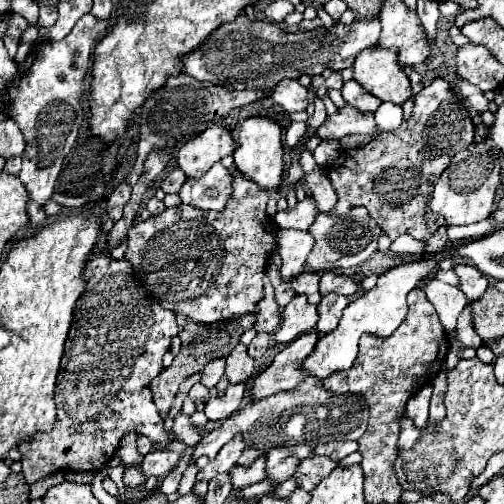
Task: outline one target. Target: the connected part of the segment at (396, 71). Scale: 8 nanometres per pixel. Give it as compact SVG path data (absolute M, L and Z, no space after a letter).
M367 48L353 64L353 80L379 100L403 104L409 96L409 78L397 64L397 52L387 48Z

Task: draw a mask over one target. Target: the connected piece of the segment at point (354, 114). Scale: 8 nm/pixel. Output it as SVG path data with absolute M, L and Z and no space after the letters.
M345 106L325 120L325 124L317 130L317 136L321 136L323 140L339 140L349 134L373 134L375 130L377 126L373 114L363 114L353 106Z

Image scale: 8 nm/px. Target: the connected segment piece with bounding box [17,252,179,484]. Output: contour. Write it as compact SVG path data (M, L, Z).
M101 252L87 262L83 278L87 282L87 290L81 294L75 306L75 316L67 336L65 354L61 360L61 370L55 388L57 422L51 432L37 432L17 446L27 484L33 484L59 470L101 470L115 454L115 448L125 432L145 434L161 444L175 440L173 432L163 430L163 420L149 392L149 382L163 370L163 354L169 350L173 334L179 332L175 314L163 310L145 292L145 288L135 280L133 268L127 260L113 260L109 254Z

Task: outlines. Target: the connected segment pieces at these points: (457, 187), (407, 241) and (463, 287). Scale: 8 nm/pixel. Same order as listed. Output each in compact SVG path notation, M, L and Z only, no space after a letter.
M471 144L467 150L457 152L447 170L441 174L439 182L433 188L431 210L435 214L441 214L445 218L445 224L453 226L469 226L489 218L501 180L499 172L501 154L489 144Z
M399 236L391 242L389 250L395 254L423 254L423 242L413 240L411 236Z
M457 264L453 270L455 270L457 278L459 278L459 290L461 290L471 302L483 296L483 292L487 290L489 280L487 280L475 266Z

